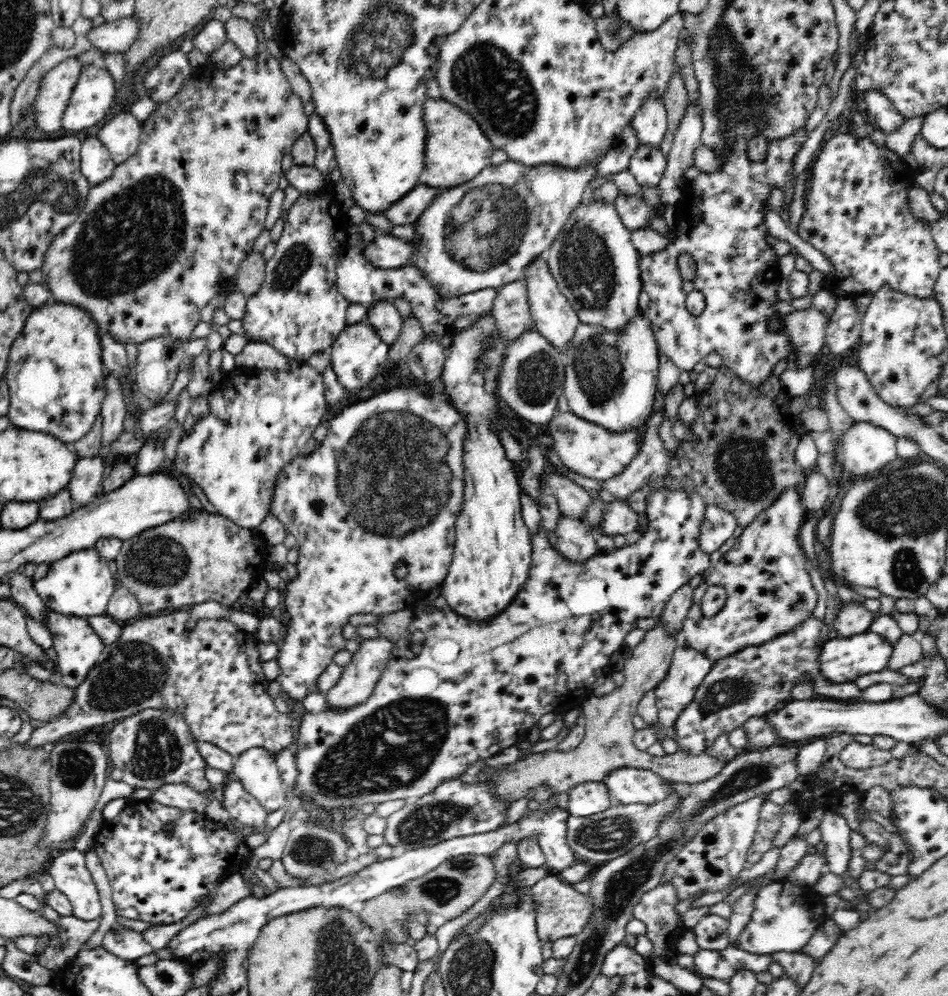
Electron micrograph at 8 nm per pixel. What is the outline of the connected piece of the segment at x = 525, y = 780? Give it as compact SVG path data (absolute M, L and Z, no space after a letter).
M658 620L656 627L646 631L642 642L633 648L632 656L624 663L623 685L603 697L592 695L582 704L585 737L576 748L532 752L520 756L515 762L501 764L500 767L488 770L482 768L480 773L488 776L488 780L481 782L479 779L478 783L486 783L499 804L502 802L508 808L522 798L532 797L539 787L548 787L551 797L559 797L565 793L569 794L570 790L586 782L605 782L610 772L626 767L654 771L662 779L672 783L696 784L716 777L725 764L718 759L712 759L707 752L692 756L677 750L657 759L633 743L635 728L632 725L632 717L637 714L636 706L645 692L655 689L658 683L664 680L676 644L676 637L668 637L662 622Z

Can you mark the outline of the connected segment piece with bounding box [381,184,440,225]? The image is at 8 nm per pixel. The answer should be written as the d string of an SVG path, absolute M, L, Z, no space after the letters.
M418 184L410 192L402 195L402 198L386 206L381 214L393 225L414 224L420 214L426 210L426 206L430 206L430 202L434 200L439 190Z

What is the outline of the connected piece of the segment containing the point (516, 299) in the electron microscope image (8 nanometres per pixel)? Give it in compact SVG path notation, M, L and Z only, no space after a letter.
M524 278L505 284L496 290L497 295L488 316L493 318L497 332L494 338L509 343L534 327L527 298L527 284Z

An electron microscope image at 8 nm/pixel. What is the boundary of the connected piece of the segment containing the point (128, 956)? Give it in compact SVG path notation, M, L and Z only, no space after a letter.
M114 927L104 935L103 947L118 958L134 961L154 953L154 949L140 932Z

